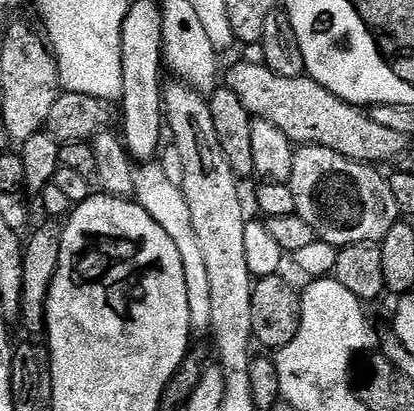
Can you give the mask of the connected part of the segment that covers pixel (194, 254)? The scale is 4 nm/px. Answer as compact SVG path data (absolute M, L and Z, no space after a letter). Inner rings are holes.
M143 163L135 171L134 200L138 201L157 223L161 223L162 229L169 234L177 246L177 252L181 254L181 263L185 267L185 291L189 291L189 315L191 327L196 334L206 334L211 328L211 312L213 306L209 300L209 275L205 268L205 258L201 255L201 247L197 243L197 234L193 231L193 219L189 216L189 203L185 203L185 195L180 186L174 185L169 179L165 179L165 171L157 163Z

